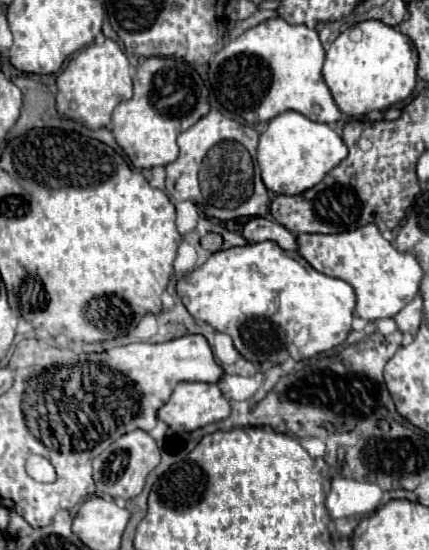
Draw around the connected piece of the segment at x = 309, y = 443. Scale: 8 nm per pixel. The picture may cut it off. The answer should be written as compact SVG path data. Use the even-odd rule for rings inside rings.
M310 436L310 438L300 438L300 443L313 459L324 459L324 456L326 456L326 444L324 444L320 438L314 438L314 436Z

